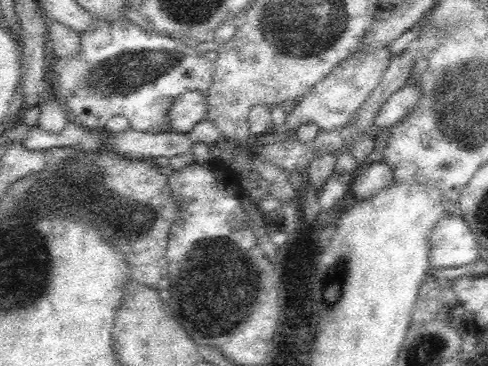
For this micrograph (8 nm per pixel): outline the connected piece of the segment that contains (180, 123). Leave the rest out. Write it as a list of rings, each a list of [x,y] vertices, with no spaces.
[[[189,90],[177,96],[168,110],[169,130],[190,133],[206,114],[206,93]]]

